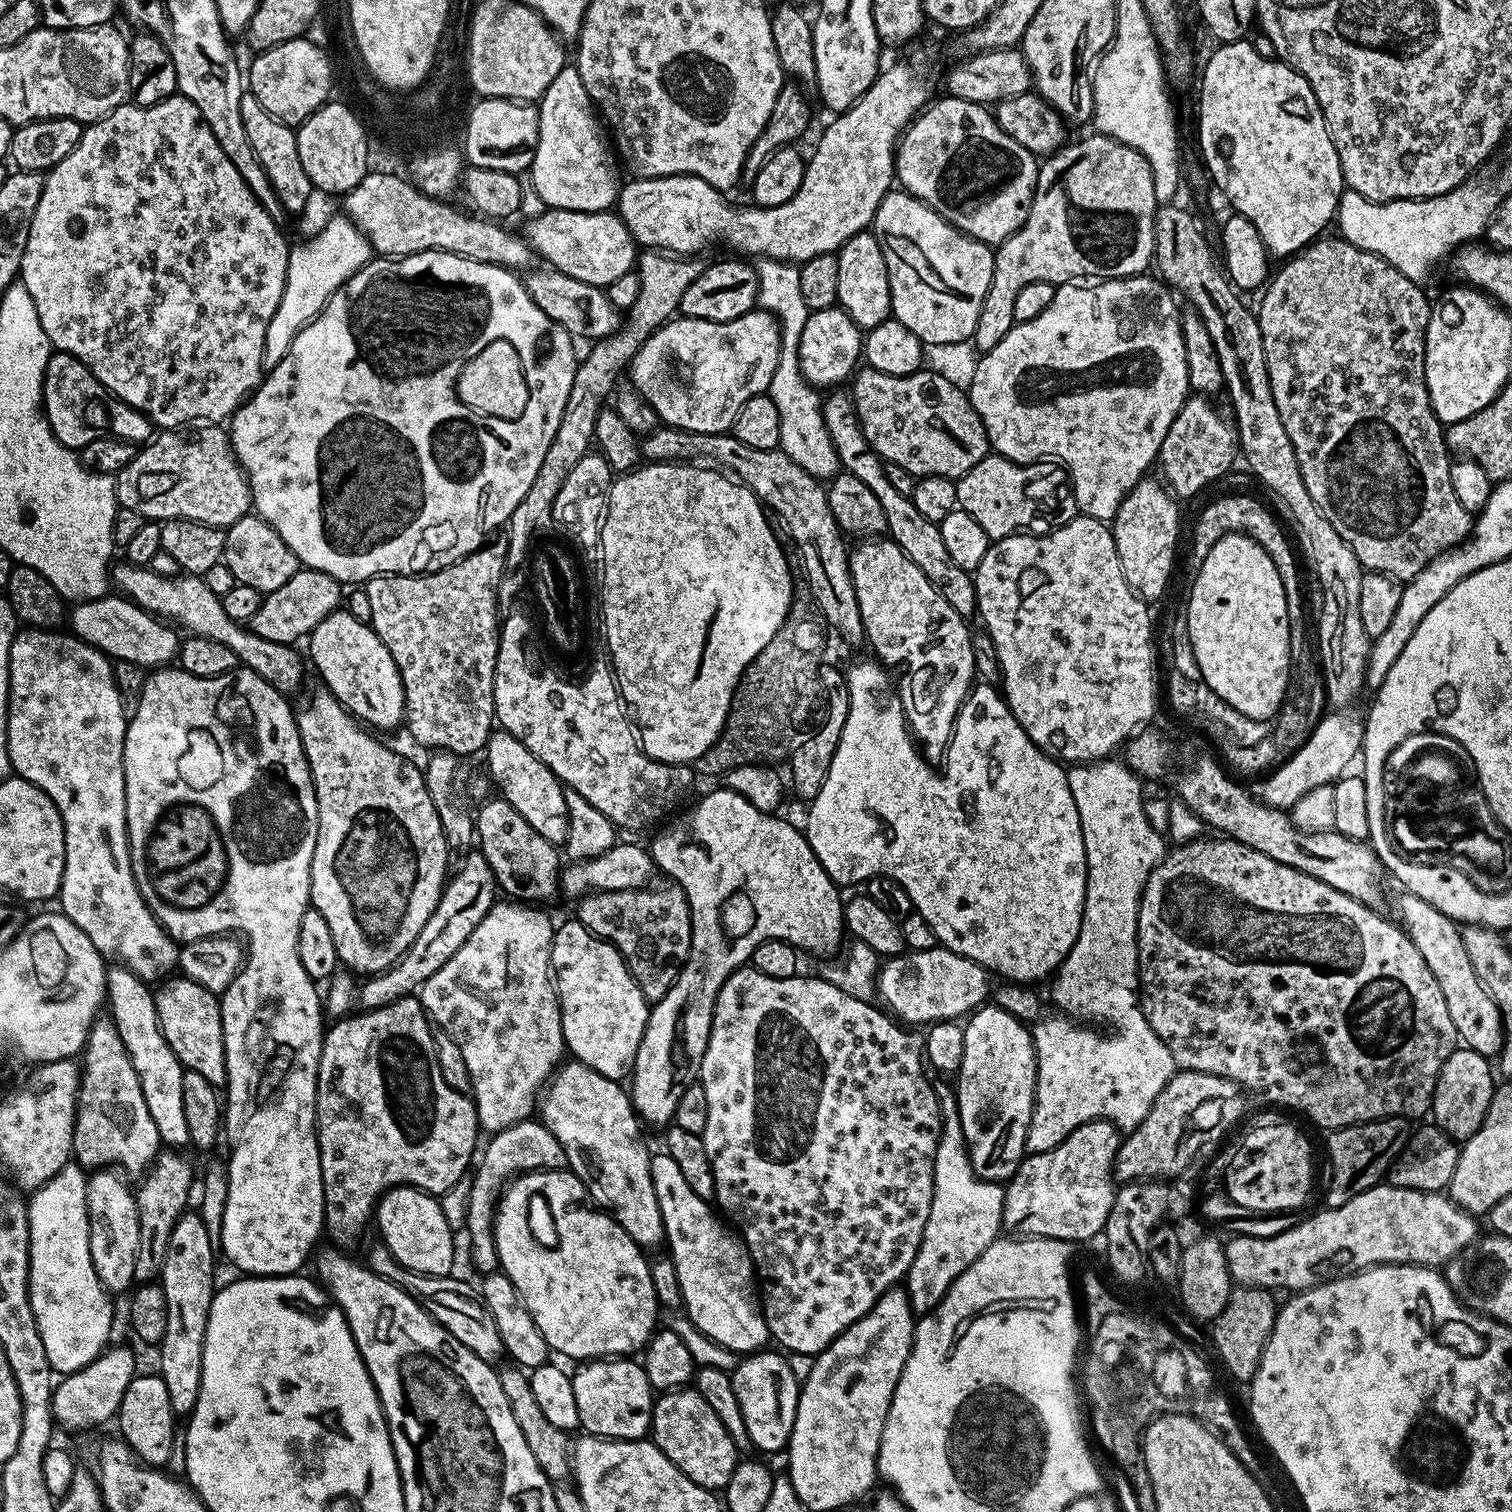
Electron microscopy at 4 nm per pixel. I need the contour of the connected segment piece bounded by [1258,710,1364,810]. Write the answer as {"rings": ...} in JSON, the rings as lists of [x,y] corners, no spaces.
{"rings":[[[1336,710],[1326,714],[1316,724],[1308,741],[1286,763],[1261,779],[1265,780],[1260,784],[1259,799],[1271,808],[1290,810],[1294,802],[1298,802],[1298,798],[1302,798],[1302,794],[1308,790],[1314,790],[1314,786],[1340,780],[1351,769],[1348,767],[1351,766],[1352,759],[1361,755],[1363,742],[1364,721],[1359,715],[1356,717],[1352,710]]]}

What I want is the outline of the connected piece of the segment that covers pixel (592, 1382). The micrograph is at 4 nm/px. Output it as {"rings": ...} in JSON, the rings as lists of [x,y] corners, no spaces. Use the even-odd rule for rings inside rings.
{"rings":[[[597,1358],[579,1365],[577,1372],[571,1373],[574,1386],[574,1403],[578,1406],[580,1428],[589,1436],[610,1440],[643,1440],[649,1435],[652,1426],[652,1406],[654,1390],[646,1378],[643,1363],[632,1358]]]}

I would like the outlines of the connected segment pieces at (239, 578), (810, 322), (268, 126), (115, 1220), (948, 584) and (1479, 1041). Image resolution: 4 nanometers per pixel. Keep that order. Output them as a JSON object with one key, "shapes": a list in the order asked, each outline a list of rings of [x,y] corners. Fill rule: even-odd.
{"shapes":[[[[249,514],[238,518],[238,522],[226,529],[224,533],[223,567],[230,574],[234,574],[237,584],[254,586],[261,594],[278,590],[295,572],[300,571],[302,565],[297,560],[294,550],[282,542],[282,534],[274,530],[274,526],[266,523],[261,516]]],[[[837,306],[809,312],[806,326],[802,329],[802,338],[798,338],[796,347],[800,372],[806,378],[806,382],[817,390],[835,389],[843,385],[840,383],[844,379],[847,381],[857,371],[862,360],[863,347],[862,329],[856,325],[854,318],[850,318],[850,314],[844,312],[843,308]]],[[[251,90],[242,94],[242,126],[246,130],[246,138],[250,138],[250,146],[254,146],[254,154],[258,154],[258,162],[262,162],[262,170],[266,170],[266,178],[270,178],[270,186],[278,194],[285,213],[300,212],[314,196],[310,178],[306,178],[306,169],[302,167],[302,158],[298,158],[298,142],[293,125],[283,124],[258,98],[254,98]]],[[[96,1170],[88,1176],[88,1233],[94,1270],[109,1293],[127,1293],[135,1283],[134,1258],[138,1258],[138,1206],[129,1181],[116,1170]]],[[[832,390],[823,397],[820,405],[822,418],[826,422],[826,430],[830,430],[830,442],[834,442],[836,457],[840,460],[840,468],[845,472],[854,474],[854,478],[860,479],[870,490],[874,490],[874,498],[878,498],[878,503],[882,505],[882,514],[886,514],[887,535],[898,547],[926,574],[926,578],[958,610],[958,614],[965,618],[971,617],[972,612],[977,611],[976,606],[976,582],[973,573],[967,572],[946,550],[946,542],[942,542],[942,530],[939,524],[930,522],[919,512],[918,506],[914,506],[911,496],[898,494],[894,490],[890,478],[886,478],[884,469],[885,461],[866,442],[866,434],[860,425],[860,419],[856,413],[856,407],[852,401],[852,393],[848,390]]],[[[1404,890],[1401,893],[1396,900],[1399,923],[1408,933],[1410,942],[1414,942],[1418,954],[1422,954],[1426,966],[1430,966],[1430,974],[1434,974],[1442,998],[1446,998],[1446,1010],[1450,1010],[1450,1022],[1454,1022],[1459,1043],[1483,1056],[1499,1057],[1500,1047],[1504,1044],[1504,1023],[1494,998],[1490,998],[1478,974],[1474,974],[1474,966],[1470,966],[1460,933],[1461,925],[1442,914],[1442,910],[1430,906],[1430,902],[1422,902],[1422,898],[1413,892]]]]}

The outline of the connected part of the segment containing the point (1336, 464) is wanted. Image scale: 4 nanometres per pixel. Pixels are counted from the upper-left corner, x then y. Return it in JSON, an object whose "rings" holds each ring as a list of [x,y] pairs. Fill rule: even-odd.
{"rings":[[[1335,235],[1327,236],[1313,240],[1307,248],[1285,259],[1281,263],[1284,265],[1280,273],[1277,276],[1275,273],[1263,289],[1265,292],[1258,307],[1258,319],[1262,330],[1262,346],[1266,350],[1270,390],[1274,394],[1274,406],[1278,406],[1278,418],[1282,418],[1282,426],[1286,426],[1286,434],[1296,451],[1298,466],[1302,470],[1302,482],[1306,482],[1306,490],[1310,490],[1310,498],[1314,498],[1318,510],[1326,514],[1330,526],[1334,526],[1334,530],[1338,530],[1338,534],[1342,534],[1342,538],[1352,547],[1361,569],[1381,572],[1397,582],[1407,582],[1413,580],[1439,552],[1461,543],[1474,528],[1473,513],[1467,512],[1454,495],[1454,486],[1450,482],[1452,460],[1446,428],[1434,414],[1426,386],[1424,347],[1432,304],[1430,296],[1428,300],[1417,281],[1406,278],[1406,274],[1390,266],[1390,262],[1378,254],[1370,254],[1349,240]]]}

